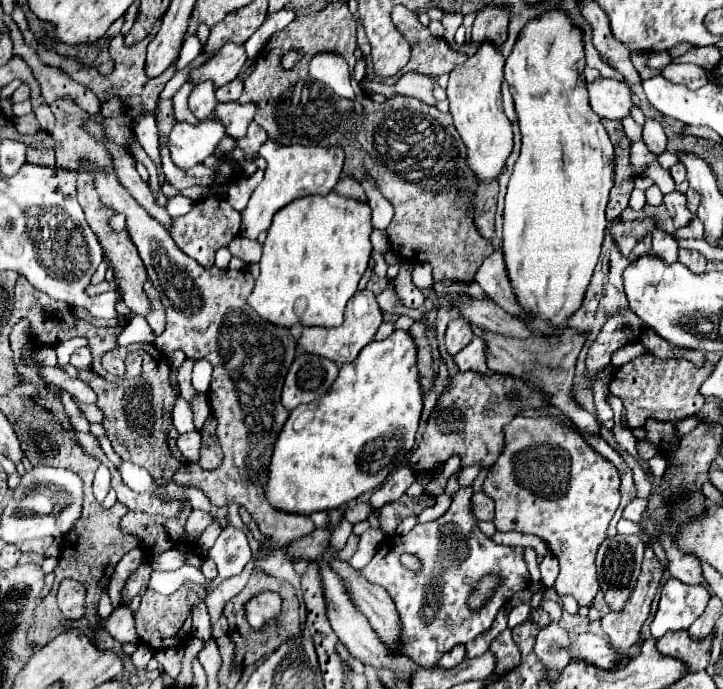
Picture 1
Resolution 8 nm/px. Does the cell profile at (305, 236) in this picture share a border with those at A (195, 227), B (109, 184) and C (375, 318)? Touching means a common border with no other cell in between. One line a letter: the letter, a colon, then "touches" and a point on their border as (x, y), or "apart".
A: apart
B: touches (259, 314)
C: touches (343, 316)

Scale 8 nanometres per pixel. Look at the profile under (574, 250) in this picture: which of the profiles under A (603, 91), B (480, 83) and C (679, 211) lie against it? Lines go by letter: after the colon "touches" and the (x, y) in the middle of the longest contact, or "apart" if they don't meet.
A: touches (590, 103)
B: touches (503, 68)
C: apart

